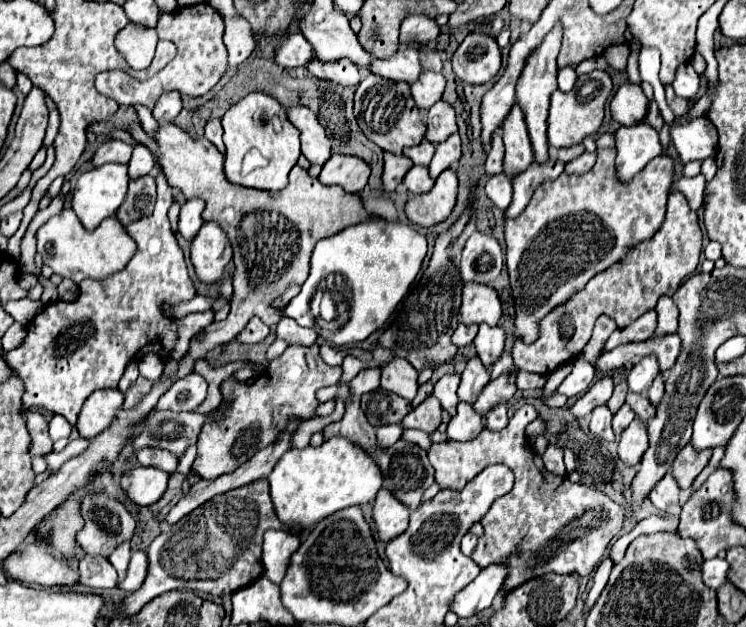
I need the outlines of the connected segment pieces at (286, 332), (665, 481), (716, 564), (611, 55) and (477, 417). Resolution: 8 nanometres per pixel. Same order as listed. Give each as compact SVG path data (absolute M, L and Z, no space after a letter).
M284 317L280 323L278 323L278 331L276 335L280 339L284 339L288 345L312 345L316 341L316 331L314 329L306 329L306 327L300 327L294 319L288 319Z
M666 473L666 475L656 483L656 487L650 491L648 499L652 501L652 505L654 505L660 513L664 513L670 503L678 503L678 495L680 495L680 487L678 487L674 475L672 475L672 473Z
M714 557L702 563L702 581L706 583L706 587L710 589L718 589L726 583L726 569L728 569L728 561Z
M612 45L610 49L606 49L604 53L604 59L618 71L624 71L626 69L626 59L628 59L628 45Z
M458 403L458 413L448 423L448 439L470 441L484 429L484 417L474 411L470 403Z

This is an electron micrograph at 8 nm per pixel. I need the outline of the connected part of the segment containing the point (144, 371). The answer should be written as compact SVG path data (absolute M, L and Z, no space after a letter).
M146 353L140 359L140 375L150 381L158 381L158 377L164 371L164 365L166 365L164 357L160 357L158 353Z

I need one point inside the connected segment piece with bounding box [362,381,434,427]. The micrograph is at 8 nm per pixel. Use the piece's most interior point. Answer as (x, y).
(381, 407)

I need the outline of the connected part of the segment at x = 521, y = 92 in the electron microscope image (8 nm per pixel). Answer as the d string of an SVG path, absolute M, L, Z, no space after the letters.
M556 23L554 29L542 39L542 43L530 53L530 57L526 59L526 65L522 69L522 75L518 79L516 85L516 97L518 103L522 105L522 111L526 115L526 125L528 125L528 133L532 139L532 147L534 147L534 161L546 161L548 159L548 145L546 145L546 113L550 107L550 95L558 89L556 83L556 57L560 53L560 41L562 41L562 25Z

